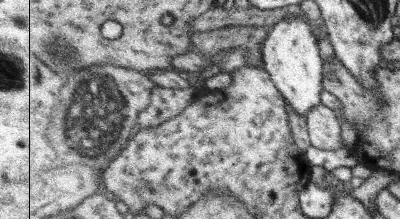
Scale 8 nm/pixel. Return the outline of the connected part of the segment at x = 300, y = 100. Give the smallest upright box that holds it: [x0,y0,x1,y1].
[263,17,325,116]

